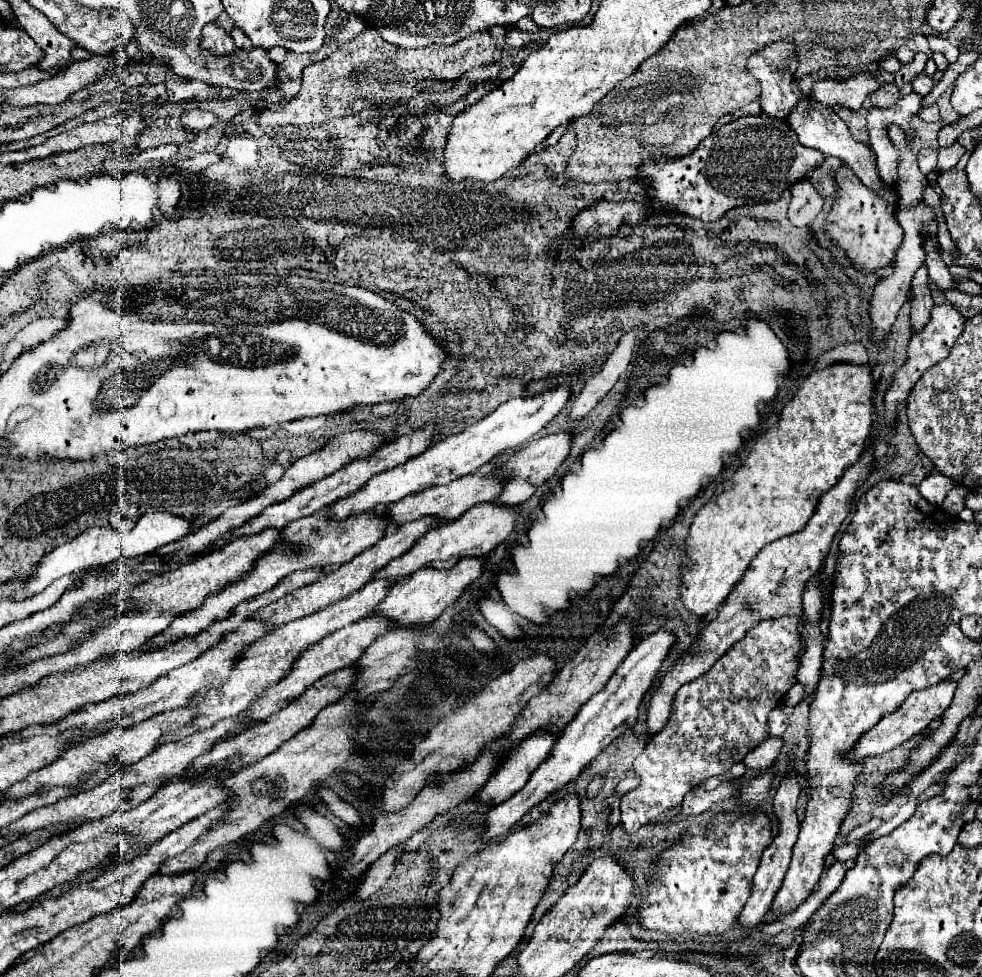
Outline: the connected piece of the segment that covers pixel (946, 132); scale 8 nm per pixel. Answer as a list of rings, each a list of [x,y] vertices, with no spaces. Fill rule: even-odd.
[[[956,122],[956,124],[948,124],[948,126],[944,126],[944,128],[940,130],[940,134],[938,134],[938,144],[940,144],[940,146],[952,146],[962,132],[964,132],[964,130],[958,128],[958,122]]]

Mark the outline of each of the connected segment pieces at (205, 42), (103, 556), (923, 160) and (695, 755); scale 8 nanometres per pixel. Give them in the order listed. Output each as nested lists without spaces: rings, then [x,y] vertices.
[[[212,22],[202,32],[202,48],[214,52],[216,56],[226,56],[226,54],[234,52],[234,42],[232,42],[232,38],[222,28],[218,28]]]
[[[160,510],[146,512],[146,514],[136,522],[136,526],[134,526],[130,532],[114,530],[114,528],[110,528],[110,526],[90,528],[90,530],[82,532],[80,536],[76,536],[74,540],[70,540],[70,542],[54,548],[54,550],[38,564],[38,568],[32,572],[30,580],[20,586],[20,590],[16,592],[14,600],[22,600],[22,598],[28,598],[28,596],[34,596],[34,594],[42,592],[50,582],[54,582],[54,580],[58,580],[58,578],[62,578],[62,576],[68,576],[68,574],[74,574],[74,572],[80,572],[80,570],[92,568],[92,566],[106,566],[106,564],[116,562],[116,560],[126,560],[126,558],[150,554],[150,552],[158,550],[158,548],[164,546],[164,544],[170,544],[170,542],[174,542],[174,540],[184,538],[184,536],[190,534],[190,532],[192,532],[192,524],[190,524],[190,522],[186,522],[184,518],[178,518],[178,516],[170,516],[168,512],[160,512]]]
[[[924,148],[924,150],[918,152],[918,164],[920,164],[922,174],[930,174],[930,172],[936,168],[936,162],[938,162],[938,154],[936,154],[936,150],[932,150],[932,148]]]
[[[782,616],[772,620],[762,620],[758,626],[746,632],[744,640],[736,642],[726,654],[698,680],[684,684],[676,692],[672,718],[666,728],[650,738],[640,758],[634,762],[636,774],[642,778],[640,788],[628,792],[620,798],[620,828],[626,834],[636,834],[648,820],[658,818],[662,812],[674,810],[680,812],[684,796],[700,786],[710,776],[726,774],[734,764],[742,762],[744,756],[754,750],[766,736],[768,736],[768,712],[774,710],[786,692],[796,684],[796,658],[800,652],[800,638],[798,638],[798,618],[796,616]]]

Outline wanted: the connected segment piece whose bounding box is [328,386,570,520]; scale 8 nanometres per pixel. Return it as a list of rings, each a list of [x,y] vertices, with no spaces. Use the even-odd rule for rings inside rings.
[[[558,386],[556,390],[548,390],[548,392],[544,392],[540,396],[532,396],[532,398],[512,398],[512,400],[504,402],[502,406],[498,406],[484,420],[468,426],[464,432],[446,436],[444,440],[430,444],[426,452],[410,458],[406,464],[402,464],[394,470],[376,474],[370,482],[366,482],[366,486],[362,486],[362,490],[334,502],[330,506],[328,518],[346,520],[350,516],[366,514],[378,506],[394,504],[408,494],[416,494],[430,486],[450,484],[456,478],[472,474],[480,466],[490,462],[498,452],[502,452],[506,448],[514,448],[518,444],[534,438],[564,408],[568,398],[570,398],[570,388],[566,388],[566,386]]]

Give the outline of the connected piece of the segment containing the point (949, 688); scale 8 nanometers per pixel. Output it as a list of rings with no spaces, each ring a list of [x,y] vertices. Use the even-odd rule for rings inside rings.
[[[942,680],[942,682],[938,682],[938,684],[934,684],[934,686],[926,688],[926,690],[916,690],[914,694],[910,694],[910,696],[906,698],[906,702],[902,702],[900,708],[896,708],[894,712],[886,714],[872,730],[868,730],[868,732],[862,734],[862,738],[858,740],[858,744],[850,750],[850,758],[852,758],[854,762],[860,762],[860,760],[864,760],[866,756],[882,754],[882,752],[886,752],[886,750],[892,750],[894,746],[898,746],[898,744],[910,740],[912,736],[918,736],[918,734],[922,734],[924,730],[928,730],[930,724],[932,724],[936,718],[940,718],[940,716],[944,714],[944,710],[950,706],[950,702],[952,702],[952,698],[954,698],[954,692],[956,692],[956,686],[958,686],[958,682]]]

